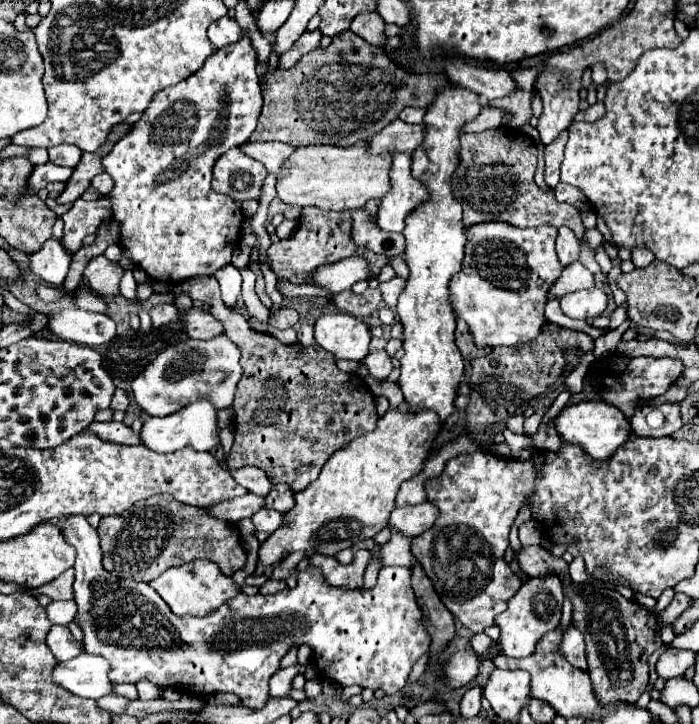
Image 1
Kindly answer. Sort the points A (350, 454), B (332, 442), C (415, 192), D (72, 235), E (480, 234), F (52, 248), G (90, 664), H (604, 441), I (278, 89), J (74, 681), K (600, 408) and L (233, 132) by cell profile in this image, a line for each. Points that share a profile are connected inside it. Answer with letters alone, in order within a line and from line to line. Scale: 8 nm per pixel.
A
B
C
D
E
F
G J
H K
I
L

